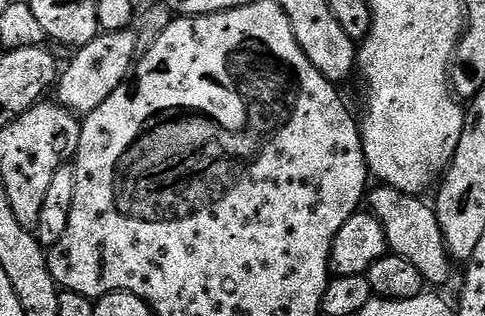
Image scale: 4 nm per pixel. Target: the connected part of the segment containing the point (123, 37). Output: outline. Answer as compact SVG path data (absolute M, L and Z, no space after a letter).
M126 30L124 32L101 32L91 42L87 42L82 48L76 49L72 53L73 57L69 60L69 65L64 65L63 71L60 73L59 79L55 85L56 103L61 104L64 108L70 108L71 111L78 114L88 114L93 112L99 106L103 106L103 102L107 102L107 98L111 98L111 94L120 84L126 83L130 79L131 73L135 68L135 61L139 56L139 48L137 52L137 36L136 31Z

